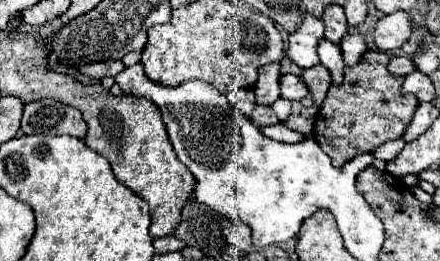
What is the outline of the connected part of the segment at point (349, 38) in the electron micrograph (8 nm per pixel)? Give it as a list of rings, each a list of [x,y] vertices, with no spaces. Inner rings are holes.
[[[348,32],[348,34],[340,40],[340,50],[342,50],[342,56],[344,56],[346,66],[358,64],[358,62],[360,62],[360,56],[366,52],[364,36],[358,34],[358,32],[354,32],[354,34]]]

